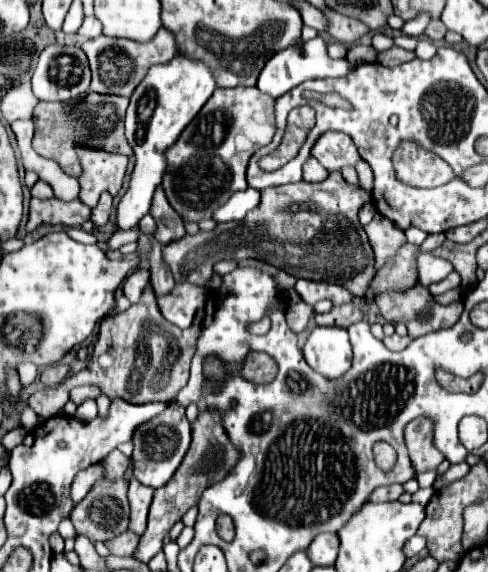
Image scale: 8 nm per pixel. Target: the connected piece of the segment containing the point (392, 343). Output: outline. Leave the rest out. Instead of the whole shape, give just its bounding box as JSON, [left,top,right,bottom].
[384,335,412,351]

